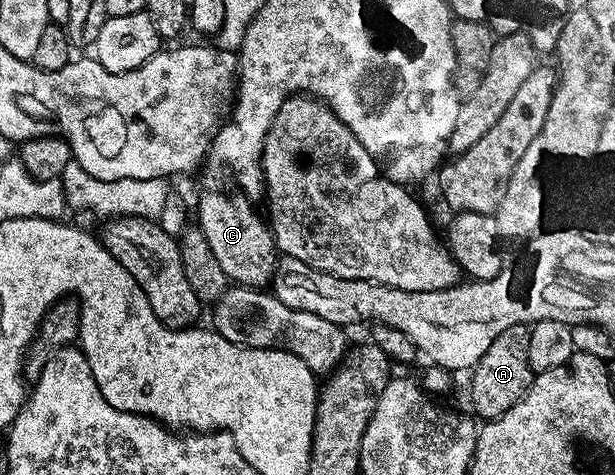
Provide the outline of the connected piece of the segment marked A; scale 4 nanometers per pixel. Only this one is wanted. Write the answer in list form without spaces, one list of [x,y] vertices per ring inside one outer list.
[[[525,324],[510,325],[506,333],[498,333],[494,337],[494,345],[482,353],[482,357],[477,361],[475,367],[471,368],[472,375],[472,407],[481,415],[481,420],[499,419],[506,409],[510,409],[522,398],[532,385],[534,372],[530,365],[530,330]]]

